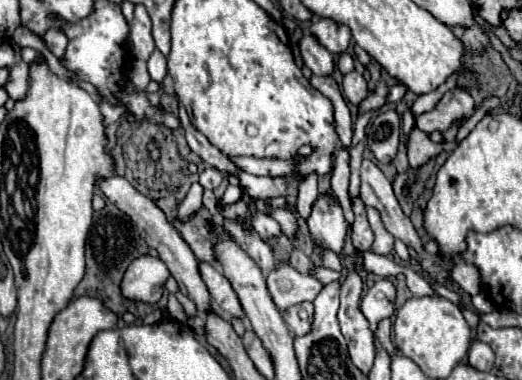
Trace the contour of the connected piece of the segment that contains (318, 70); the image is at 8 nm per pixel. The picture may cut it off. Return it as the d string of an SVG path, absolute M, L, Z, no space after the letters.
M305 33L299 41L299 49L301 49L301 57L305 61L305 65L313 71L313 75L331 75L333 73L333 55L323 49L323 45L319 45L319 41L311 35Z

